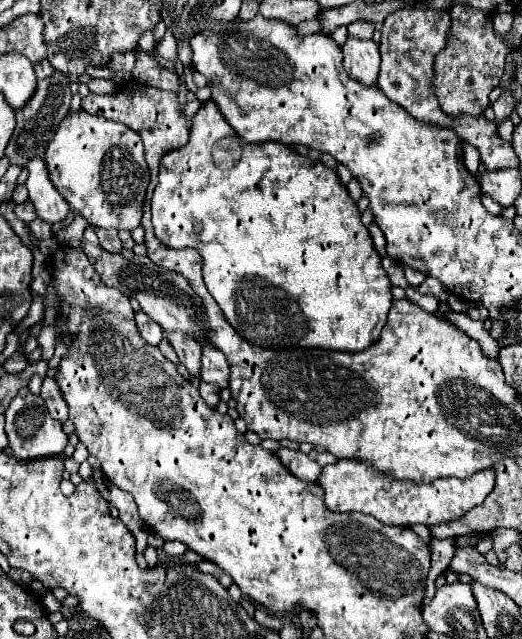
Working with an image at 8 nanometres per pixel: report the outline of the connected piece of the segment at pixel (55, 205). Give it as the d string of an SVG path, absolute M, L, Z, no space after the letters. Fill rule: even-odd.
M36 157L28 163L26 169L30 173L26 187L30 193L30 201L34 203L34 209L36 209L36 217L44 219L46 223L64 221L70 207L62 199L62 195L56 191L56 187L52 187L44 161L40 157Z

